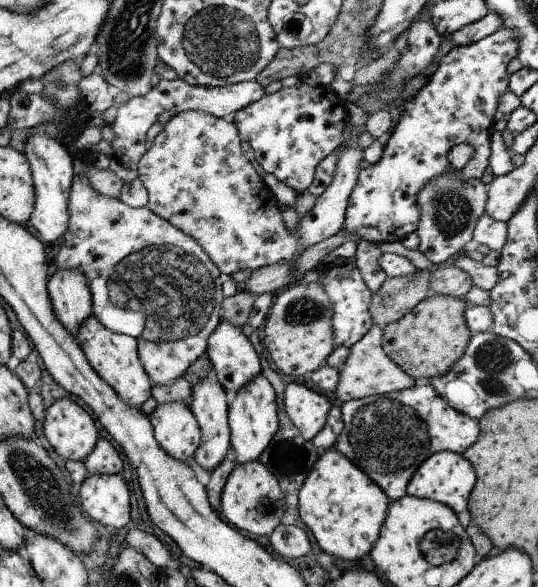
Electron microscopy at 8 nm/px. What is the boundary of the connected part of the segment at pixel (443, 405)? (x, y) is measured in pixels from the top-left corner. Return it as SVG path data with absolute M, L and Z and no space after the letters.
M429 382L380 397L346 401L341 415L343 429L334 447L363 470L391 501L407 493L412 475L429 456L440 451L462 455L480 434L479 421L453 409Z

